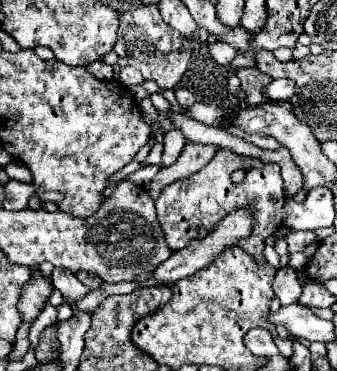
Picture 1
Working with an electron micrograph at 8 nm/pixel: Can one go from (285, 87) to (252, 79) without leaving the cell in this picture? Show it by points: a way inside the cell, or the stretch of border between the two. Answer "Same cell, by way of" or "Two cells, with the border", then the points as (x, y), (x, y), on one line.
Two cells, with the border (269, 80), (268, 84), (264, 85), (262, 91), (263, 96), (269, 98), (270, 101)

